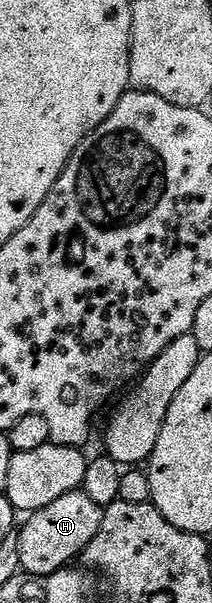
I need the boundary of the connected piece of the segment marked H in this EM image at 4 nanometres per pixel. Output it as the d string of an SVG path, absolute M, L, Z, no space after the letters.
M83 491L67 493L62 499L54 499L46 507L37 509L27 518L28 521L19 526L20 542L18 555L21 570L29 577L48 577L58 570L71 566L72 561L81 556L84 548L98 535L98 527L102 527L104 509L94 499L90 499Z

